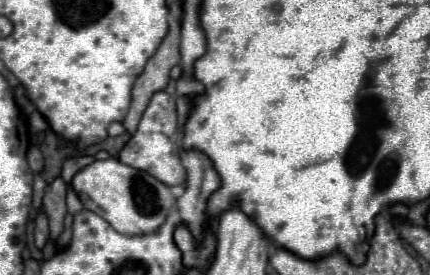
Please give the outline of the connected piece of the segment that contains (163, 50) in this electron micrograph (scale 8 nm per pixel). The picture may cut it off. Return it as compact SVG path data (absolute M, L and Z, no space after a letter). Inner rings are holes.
M171 17L167 37L161 41L155 55L147 61L143 73L135 79L135 85L131 91L131 107L129 107L127 117L123 119L123 125L131 135L137 129L137 123L149 103L149 95L153 95L153 91L163 91L167 87L169 71L181 59L179 31L181 31L181 21L177 17Z

